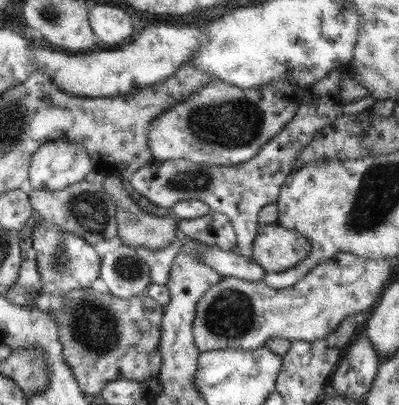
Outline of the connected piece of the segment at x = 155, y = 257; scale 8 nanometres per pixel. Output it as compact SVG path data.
M181 236L164 250L151 251L144 247L136 247L136 254L150 267L152 283L165 285L170 278L172 263L178 251L183 247Z

